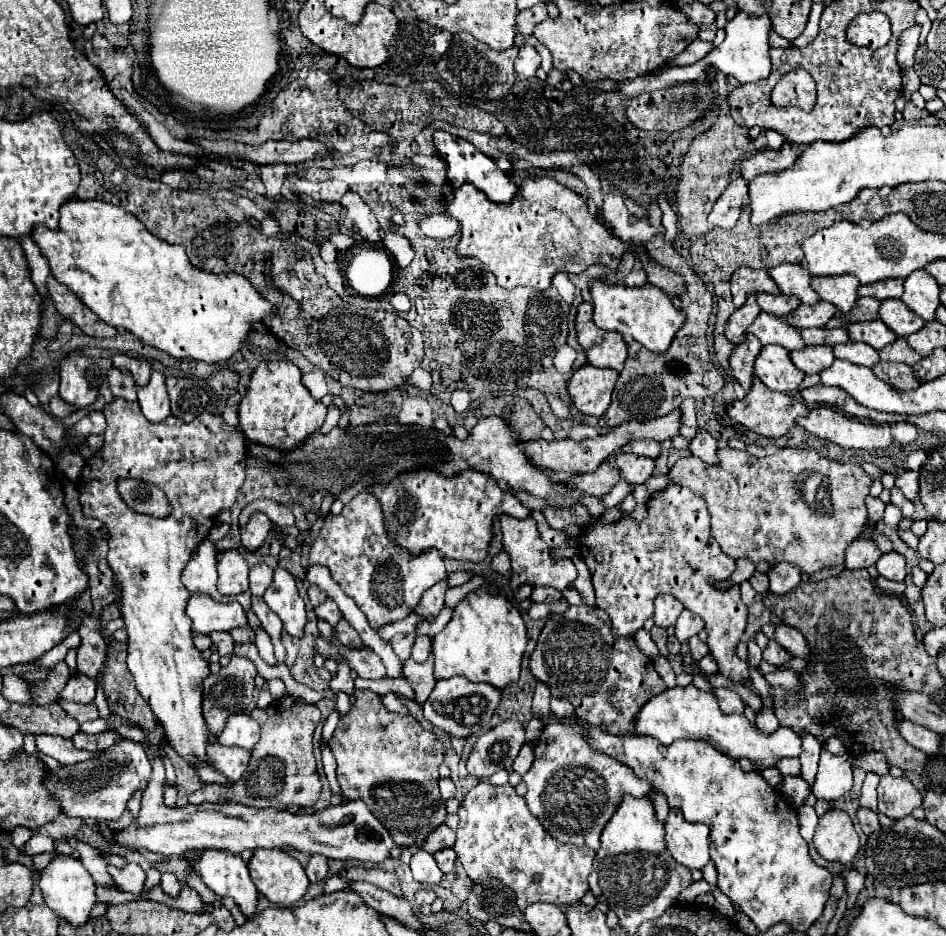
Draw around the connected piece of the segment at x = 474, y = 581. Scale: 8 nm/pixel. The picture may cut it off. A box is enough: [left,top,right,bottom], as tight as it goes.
[445,578,486,609]

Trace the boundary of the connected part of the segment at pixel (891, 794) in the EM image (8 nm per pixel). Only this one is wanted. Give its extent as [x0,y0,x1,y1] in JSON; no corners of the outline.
[878,774,922,820]

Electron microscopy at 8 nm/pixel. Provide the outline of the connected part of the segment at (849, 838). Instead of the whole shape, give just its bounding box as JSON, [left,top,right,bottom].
[814,808,860,866]

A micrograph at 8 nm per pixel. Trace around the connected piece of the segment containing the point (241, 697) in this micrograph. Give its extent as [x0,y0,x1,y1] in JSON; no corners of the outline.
[202,656,258,738]

